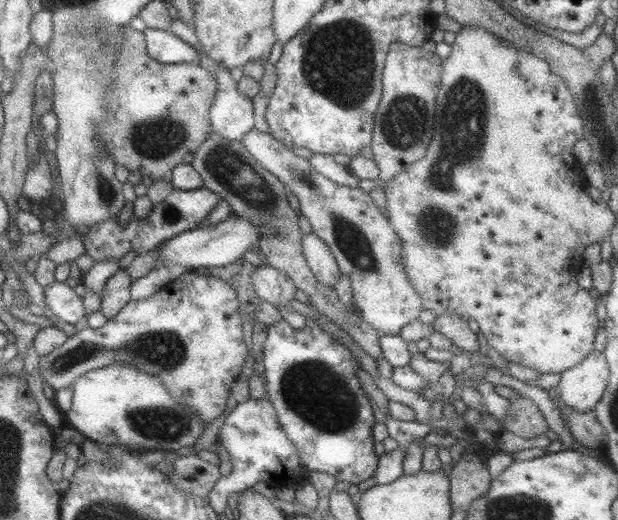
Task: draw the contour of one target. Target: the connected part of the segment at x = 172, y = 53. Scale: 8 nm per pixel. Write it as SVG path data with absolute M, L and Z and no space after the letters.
M140 27L144 34L145 50L155 61L160 63L191 62L197 64L199 55L192 46L171 33Z

